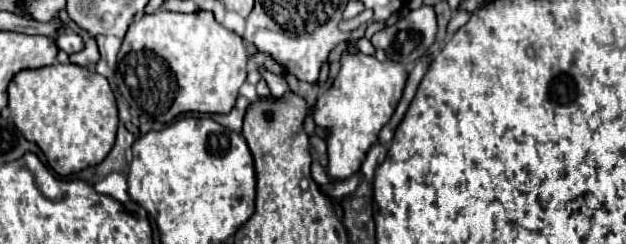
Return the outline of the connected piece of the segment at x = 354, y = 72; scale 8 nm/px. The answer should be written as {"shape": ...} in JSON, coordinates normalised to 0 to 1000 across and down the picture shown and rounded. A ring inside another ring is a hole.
{"shape":[[[580,213],[545,221],[545,287],[532,352],[522,369],[522,385],[513,393],[500,475],[510,525],[529,533],[529,557],[522,566],[526,615],[522,713],[532,738],[551,738],[573,697],[586,615],[593,607],[596,582],[602,582],[602,549],[628,475],[631,434],[641,410],[647,336],[650,279],[641,254],[628,246],[605,254],[599,230],[586,230]]]}

